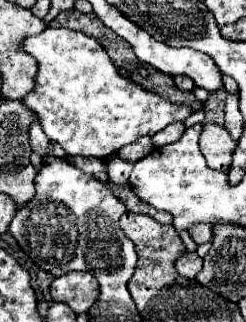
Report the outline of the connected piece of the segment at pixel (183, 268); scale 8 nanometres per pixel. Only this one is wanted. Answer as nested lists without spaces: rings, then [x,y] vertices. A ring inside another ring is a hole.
[[[186,251],[180,261],[176,261],[176,271],[182,275],[182,277],[188,277],[188,279],[194,279],[202,269],[202,257],[198,253],[190,253]]]

